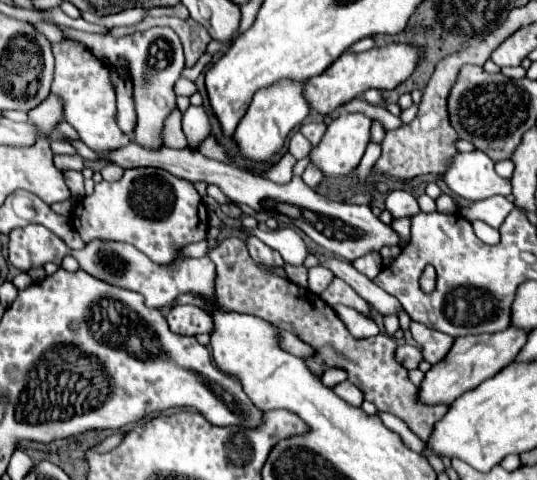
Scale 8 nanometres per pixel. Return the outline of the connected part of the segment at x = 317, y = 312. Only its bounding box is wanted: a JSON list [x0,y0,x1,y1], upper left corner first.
[209,236,447,440]

